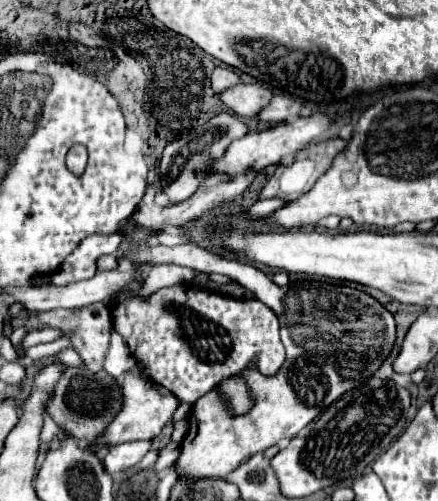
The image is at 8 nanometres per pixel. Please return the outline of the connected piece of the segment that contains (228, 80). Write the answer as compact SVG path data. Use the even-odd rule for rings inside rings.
M215 68L213 70L213 74L211 74L211 88L215 90L215 92L221 92L221 90L225 90L225 88L229 88L229 86L235 86L235 84L239 84L239 74L235 72L235 70L231 70L231 68Z

